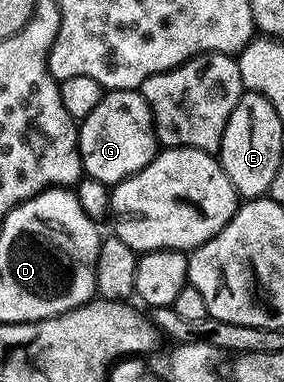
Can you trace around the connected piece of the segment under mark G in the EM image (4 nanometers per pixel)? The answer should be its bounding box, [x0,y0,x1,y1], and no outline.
[78,90,160,185]

